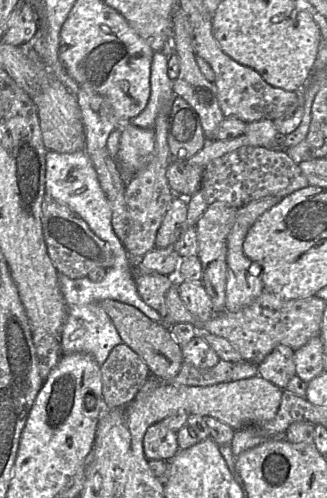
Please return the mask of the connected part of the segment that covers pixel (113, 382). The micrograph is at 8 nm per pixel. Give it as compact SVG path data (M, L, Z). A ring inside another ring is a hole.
M122 343L111 350L100 372L103 398L109 409L130 403L151 374L141 357Z

